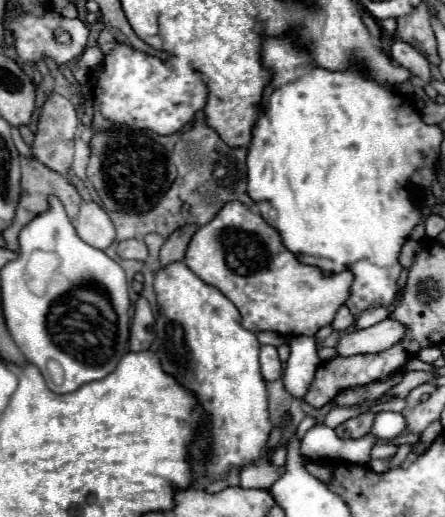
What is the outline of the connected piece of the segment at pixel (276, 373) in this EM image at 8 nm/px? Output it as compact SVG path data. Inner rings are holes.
M260 346L260 366L262 366L264 380L278 380L280 378L282 370L272 370L272 368L282 368L274 346Z

